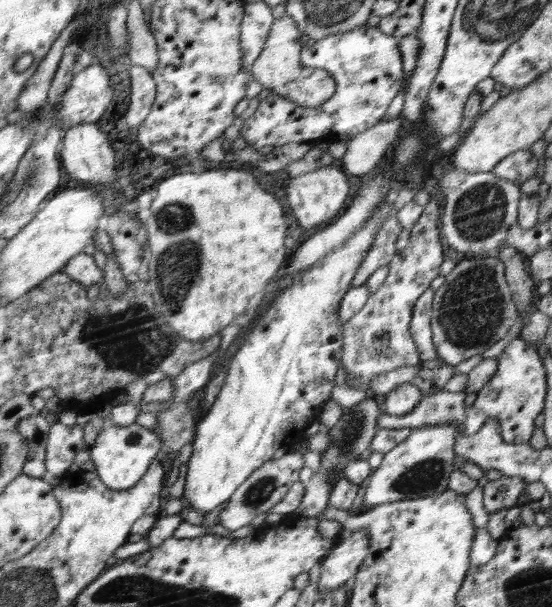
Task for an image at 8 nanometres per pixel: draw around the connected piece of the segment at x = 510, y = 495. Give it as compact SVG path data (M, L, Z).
M503 476L489 481L483 490L483 505L493 515L500 507L514 507L521 491L526 488L526 481L519 476Z

